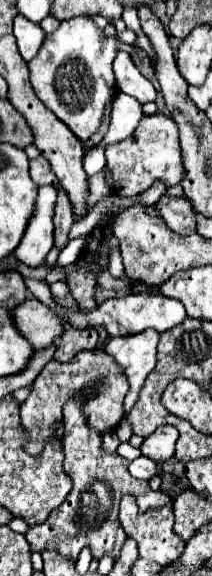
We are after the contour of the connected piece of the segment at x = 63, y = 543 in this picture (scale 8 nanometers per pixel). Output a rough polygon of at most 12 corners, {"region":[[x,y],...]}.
{"region":[[63,406],[65,502],[29,528],[31,550],[117,558],[121,498],[141,512],[171,502],[103,450],[81,410]]}

